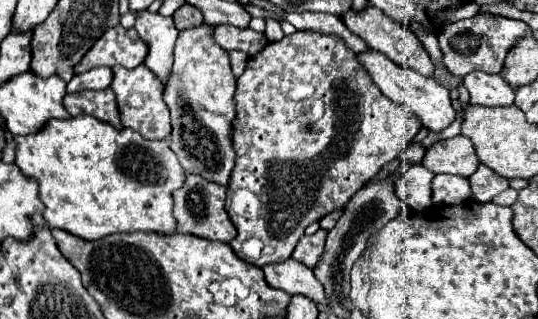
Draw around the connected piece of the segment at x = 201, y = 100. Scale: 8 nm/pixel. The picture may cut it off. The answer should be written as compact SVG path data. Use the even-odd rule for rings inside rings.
M201 24L197 28L179 32L175 44L175 62L163 90L163 100L171 110L171 126L173 126L169 148L177 154L185 172L205 176L205 180L213 180L215 184L221 186L227 186L235 164L235 152L231 148L231 122L235 118L233 96L235 96L235 76L231 74L227 52L213 40L213 26Z

